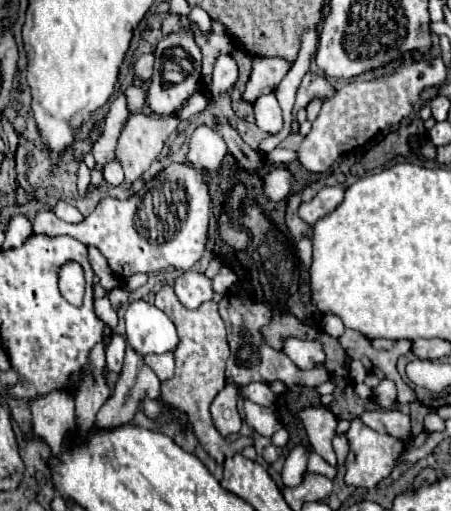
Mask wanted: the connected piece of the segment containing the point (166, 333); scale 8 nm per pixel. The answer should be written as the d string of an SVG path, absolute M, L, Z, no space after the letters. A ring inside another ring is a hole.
M145 300L129 304L125 312L127 322L127 344L139 354L165 354L175 352L179 338L175 324L167 318L163 310L157 310Z

